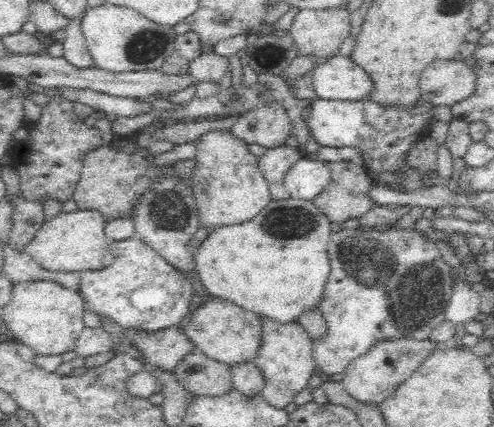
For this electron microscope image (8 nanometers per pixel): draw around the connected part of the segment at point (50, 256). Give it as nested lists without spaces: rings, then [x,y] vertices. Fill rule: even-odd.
[[[96,210],[62,212],[46,219],[24,250],[42,269],[50,272],[81,272],[105,268],[114,259],[109,250],[110,241],[105,234],[105,222],[103,215]]]

